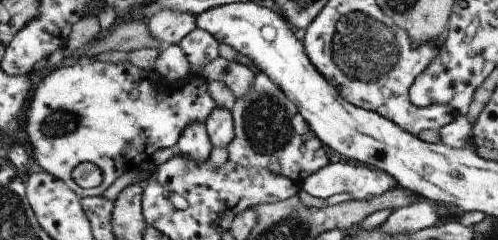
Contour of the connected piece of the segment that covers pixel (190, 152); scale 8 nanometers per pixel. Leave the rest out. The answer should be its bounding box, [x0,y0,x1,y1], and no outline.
[177,122,213,162]

